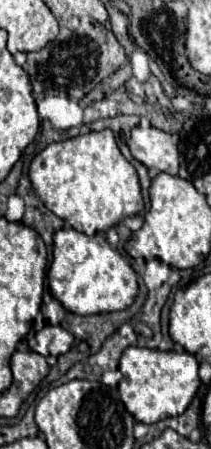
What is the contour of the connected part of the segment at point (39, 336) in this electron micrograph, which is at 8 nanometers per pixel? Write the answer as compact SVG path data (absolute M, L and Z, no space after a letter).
M46 325L28 339L29 348L44 357L58 357L72 347L74 337L60 325Z

